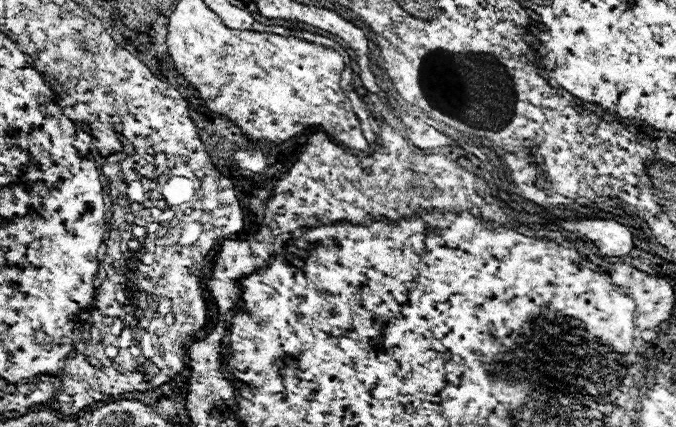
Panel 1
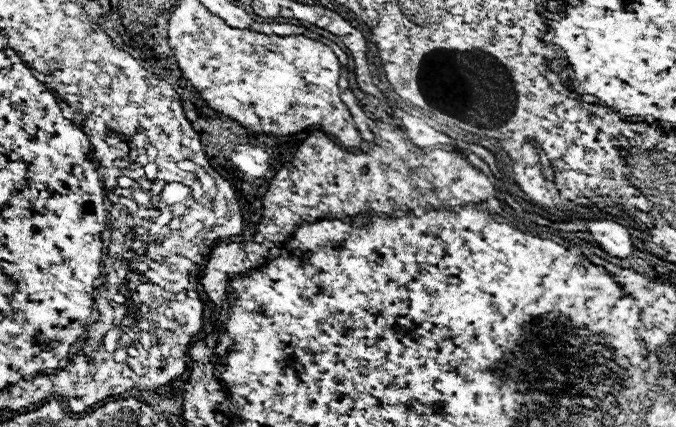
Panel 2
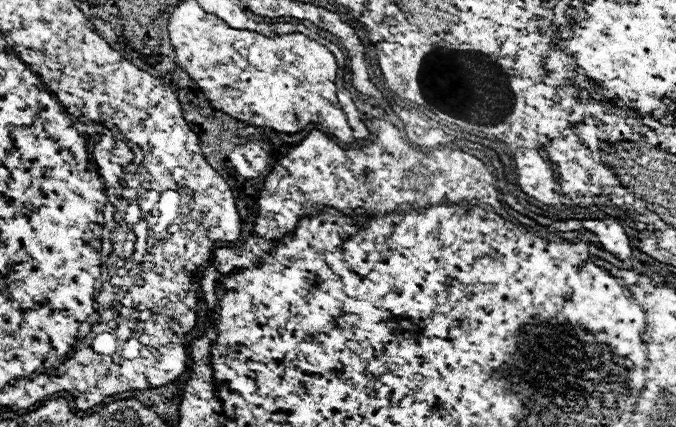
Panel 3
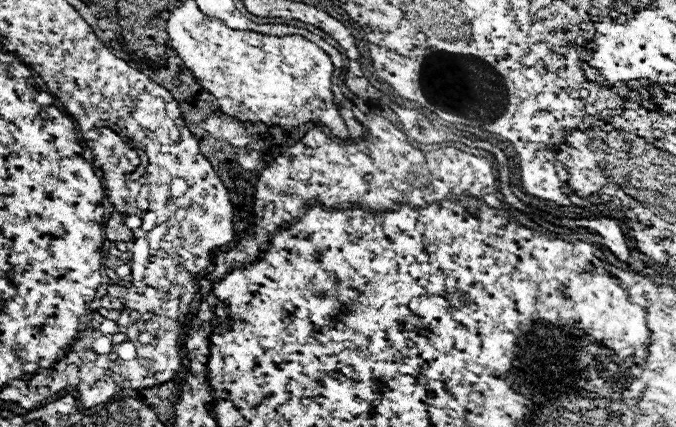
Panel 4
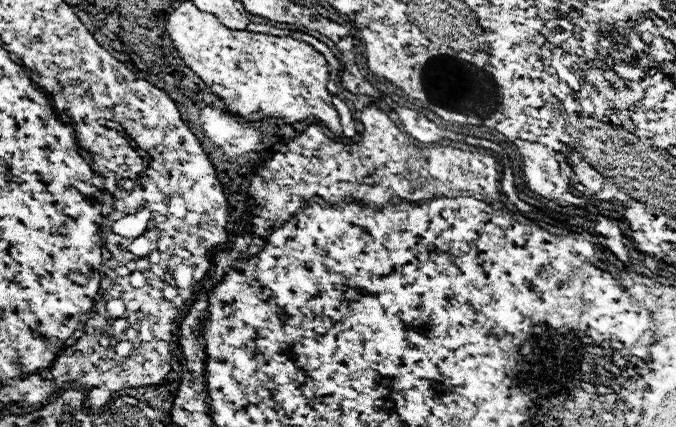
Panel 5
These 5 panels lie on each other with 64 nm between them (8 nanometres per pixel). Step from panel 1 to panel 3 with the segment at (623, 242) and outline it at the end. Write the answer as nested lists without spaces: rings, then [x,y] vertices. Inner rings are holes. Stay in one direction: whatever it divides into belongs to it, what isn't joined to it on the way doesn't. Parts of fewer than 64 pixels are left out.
[[[576,220],[576,226],[572,230],[590,230],[598,236],[602,248],[610,254],[614,254],[618,260],[626,260],[632,254],[630,240],[624,232],[624,228],[614,220]]]

